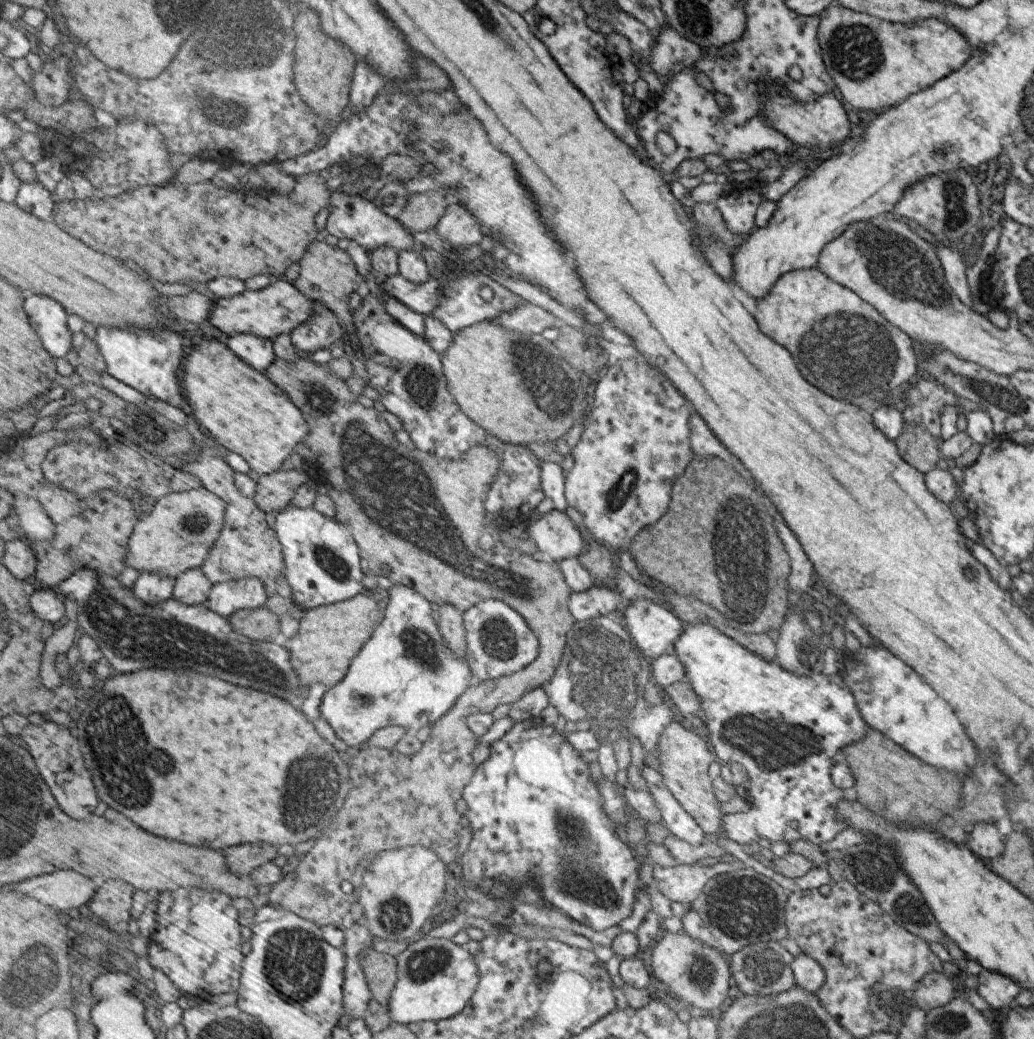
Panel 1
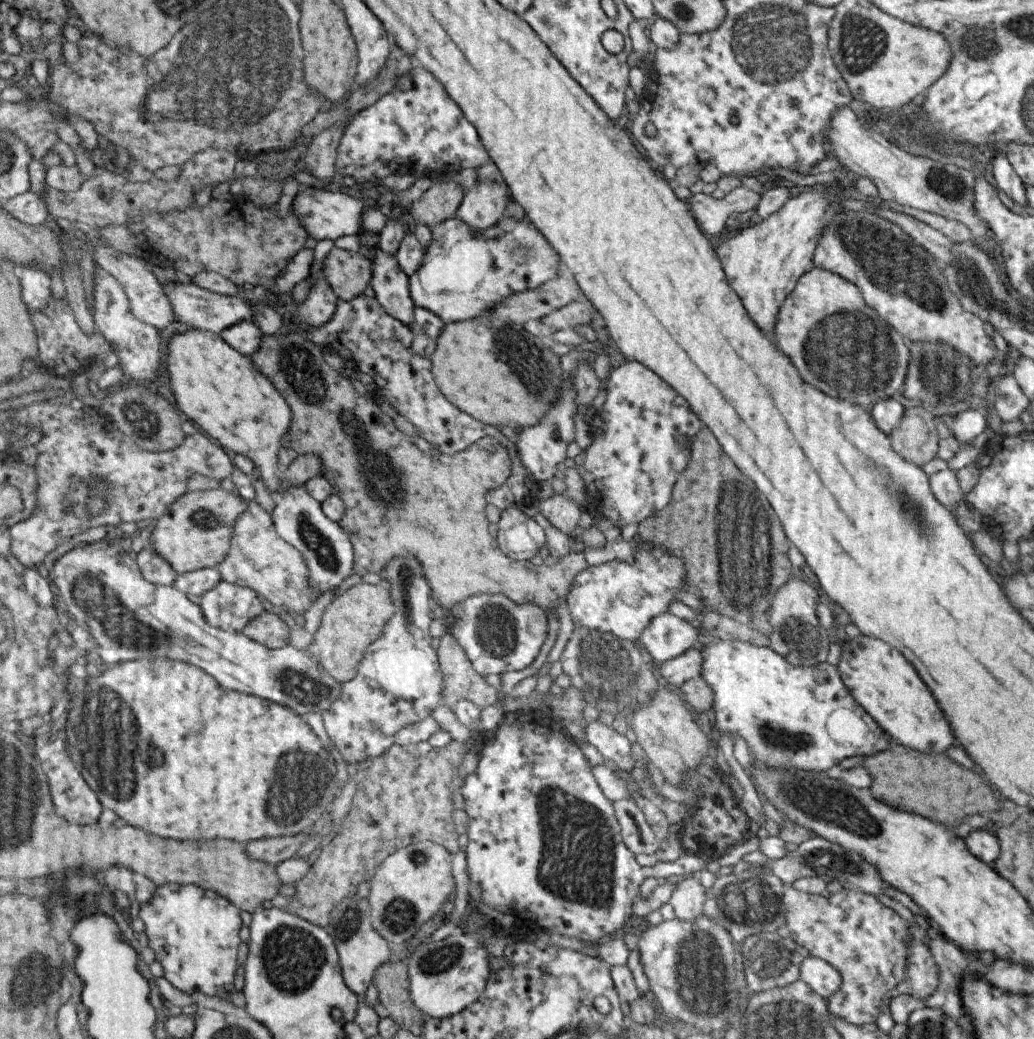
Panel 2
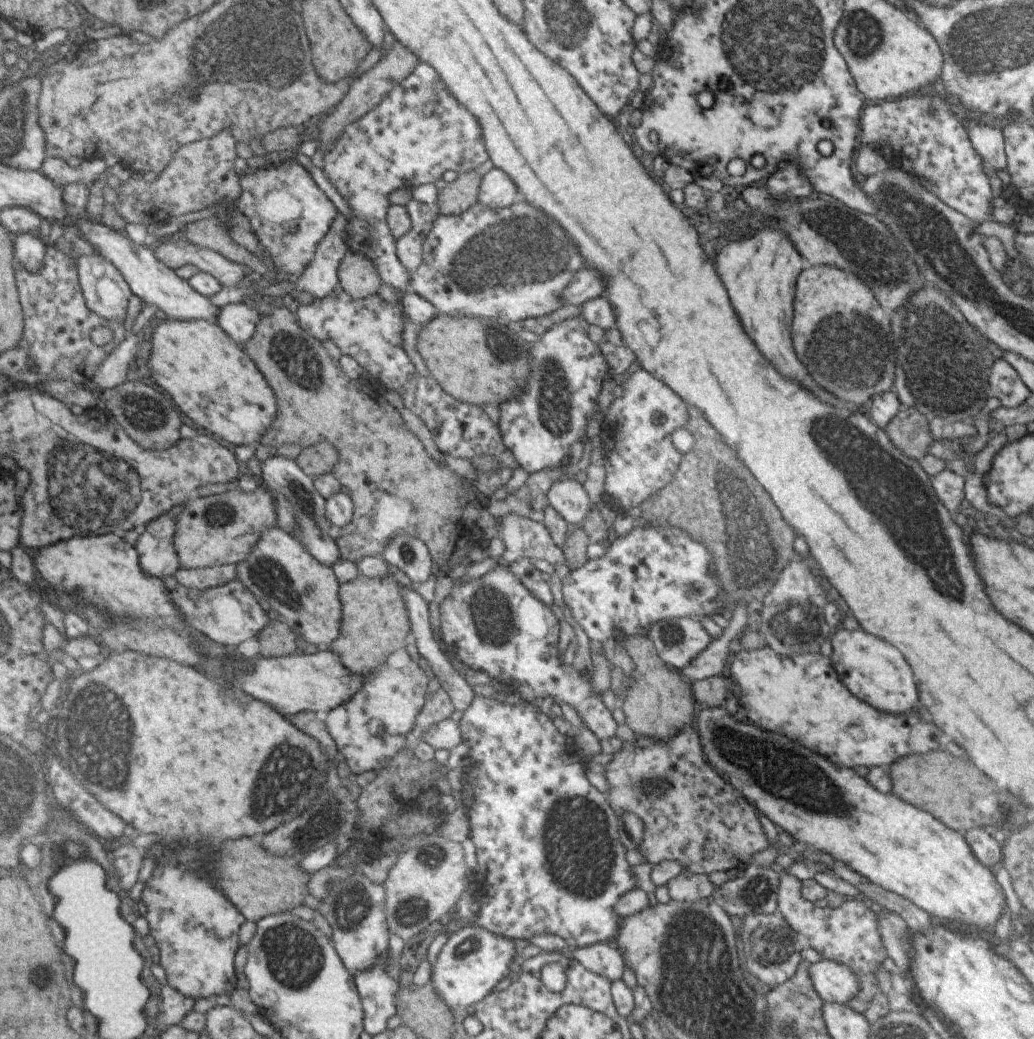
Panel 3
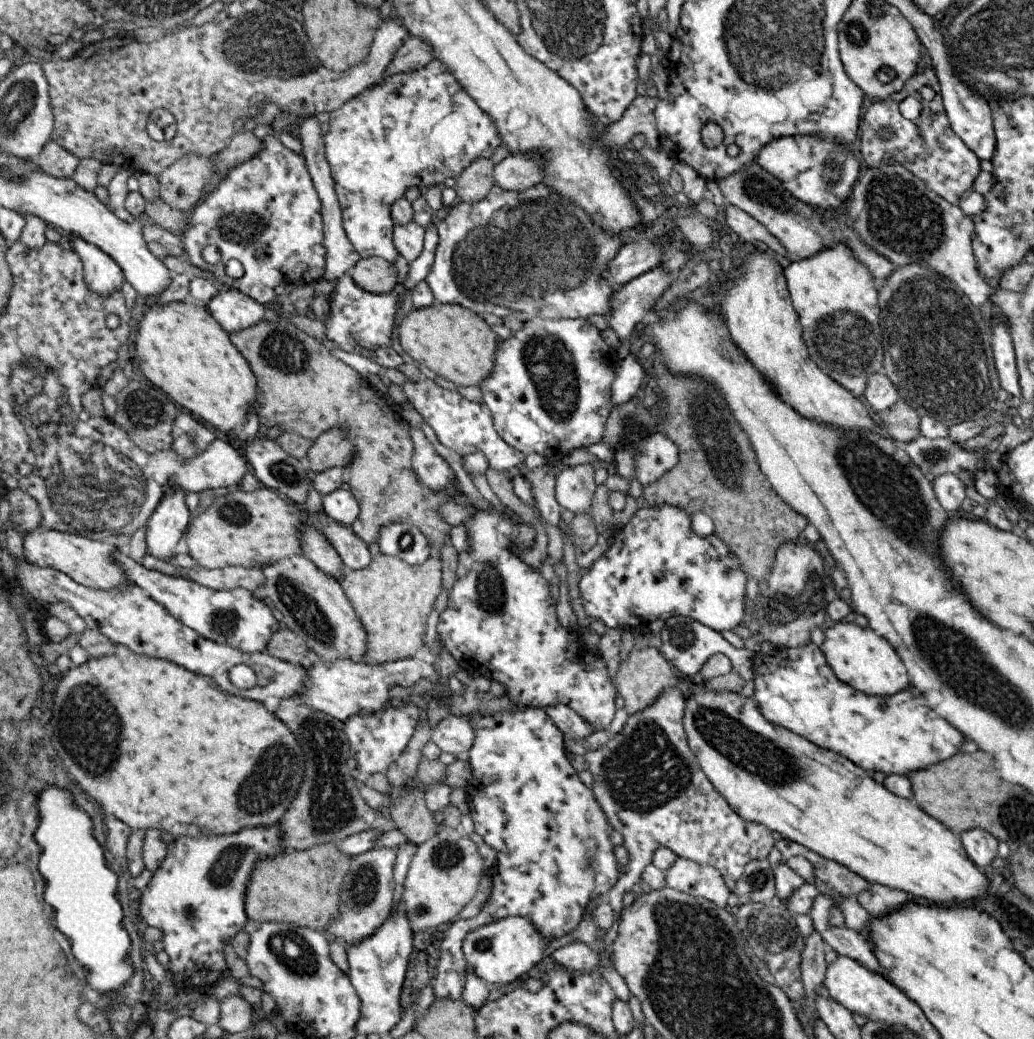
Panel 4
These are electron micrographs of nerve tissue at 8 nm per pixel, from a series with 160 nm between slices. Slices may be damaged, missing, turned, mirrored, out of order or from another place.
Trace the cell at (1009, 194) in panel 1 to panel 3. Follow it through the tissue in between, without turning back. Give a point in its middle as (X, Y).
(987, 141)

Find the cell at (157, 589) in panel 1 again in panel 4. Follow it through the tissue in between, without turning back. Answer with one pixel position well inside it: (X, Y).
(168, 526)

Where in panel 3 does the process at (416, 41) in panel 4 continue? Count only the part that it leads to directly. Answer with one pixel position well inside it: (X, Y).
(367, 90)

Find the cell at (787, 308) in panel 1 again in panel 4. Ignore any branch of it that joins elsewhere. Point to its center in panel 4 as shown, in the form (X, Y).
(835, 297)

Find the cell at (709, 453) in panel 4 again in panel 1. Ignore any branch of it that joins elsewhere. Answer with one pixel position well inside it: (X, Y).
(717, 544)

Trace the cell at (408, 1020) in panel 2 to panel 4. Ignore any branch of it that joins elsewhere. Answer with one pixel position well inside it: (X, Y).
(449, 1026)

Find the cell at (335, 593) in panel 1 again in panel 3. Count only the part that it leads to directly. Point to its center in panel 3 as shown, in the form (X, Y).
(282, 476)

